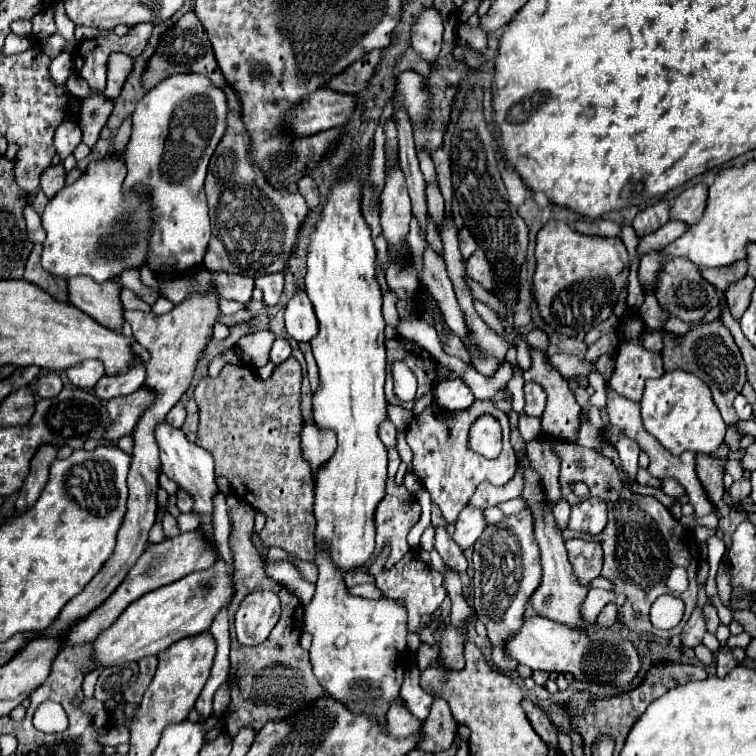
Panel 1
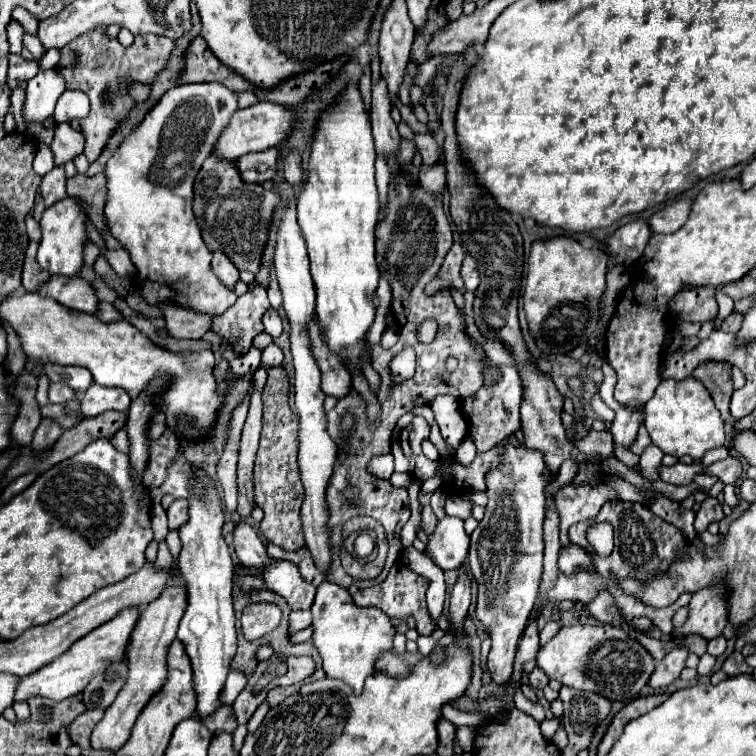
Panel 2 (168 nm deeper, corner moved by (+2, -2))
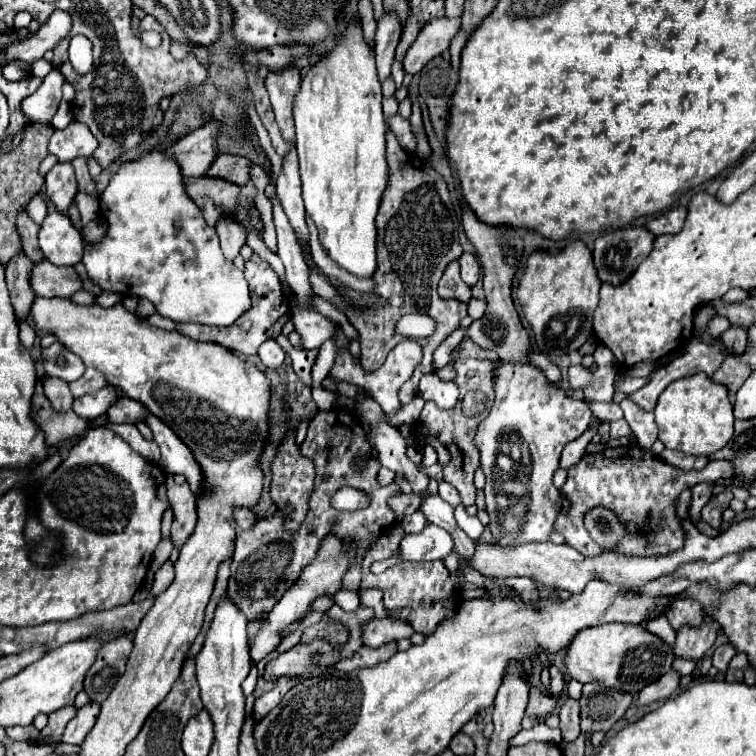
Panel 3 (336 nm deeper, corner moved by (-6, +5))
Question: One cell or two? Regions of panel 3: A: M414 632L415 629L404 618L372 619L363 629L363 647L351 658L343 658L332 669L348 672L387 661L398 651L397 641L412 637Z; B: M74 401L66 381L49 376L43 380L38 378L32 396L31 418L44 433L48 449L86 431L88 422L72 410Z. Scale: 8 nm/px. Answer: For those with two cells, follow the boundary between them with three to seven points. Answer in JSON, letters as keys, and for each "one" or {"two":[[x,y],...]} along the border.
{"A":{"two":[[396,641],[390,640],[375,647],[363,645]]},"B":{"two":[[43,380],[42,392],[48,399],[51,408],[56,412],[71,410]]}}

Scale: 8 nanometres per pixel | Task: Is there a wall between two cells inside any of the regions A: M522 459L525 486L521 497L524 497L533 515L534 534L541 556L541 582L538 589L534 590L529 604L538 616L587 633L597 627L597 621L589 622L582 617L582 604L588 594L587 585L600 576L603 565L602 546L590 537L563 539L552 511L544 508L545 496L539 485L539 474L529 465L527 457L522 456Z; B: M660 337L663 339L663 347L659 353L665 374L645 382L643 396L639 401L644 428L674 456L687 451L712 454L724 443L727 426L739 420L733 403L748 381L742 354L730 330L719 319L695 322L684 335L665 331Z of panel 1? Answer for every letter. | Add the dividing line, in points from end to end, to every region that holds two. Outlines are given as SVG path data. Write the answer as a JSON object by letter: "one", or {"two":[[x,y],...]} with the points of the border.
{"A":{"two":[[565,539],[564,547],[572,571],[577,579],[586,587]]},"B":{"two":[[665,372],[679,368],[693,373],[710,390],[714,405],[721,418],[728,425]]}}

